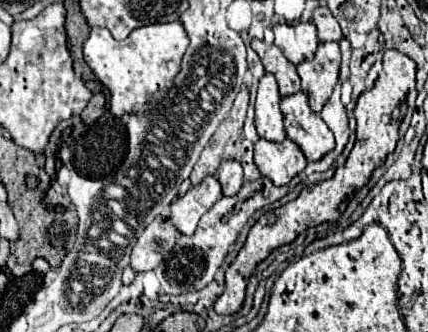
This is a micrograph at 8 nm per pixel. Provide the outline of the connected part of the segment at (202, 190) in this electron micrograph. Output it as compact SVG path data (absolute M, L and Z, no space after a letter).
M206 176L200 184L192 186L182 198L170 204L170 220L180 234L192 234L202 214L206 214L216 200L222 198L222 188L216 176Z

